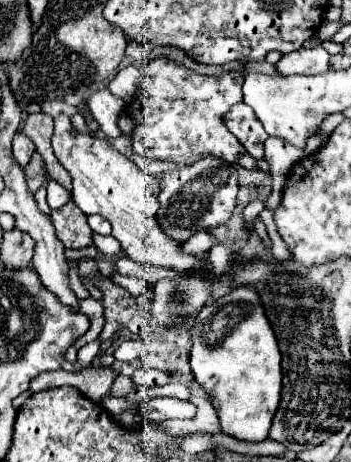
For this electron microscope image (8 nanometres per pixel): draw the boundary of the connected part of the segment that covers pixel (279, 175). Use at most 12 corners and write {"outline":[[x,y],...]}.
{"outline":[[268,137],[264,158],[272,192],[265,209],[281,201],[286,173],[302,160],[302,149]]}

